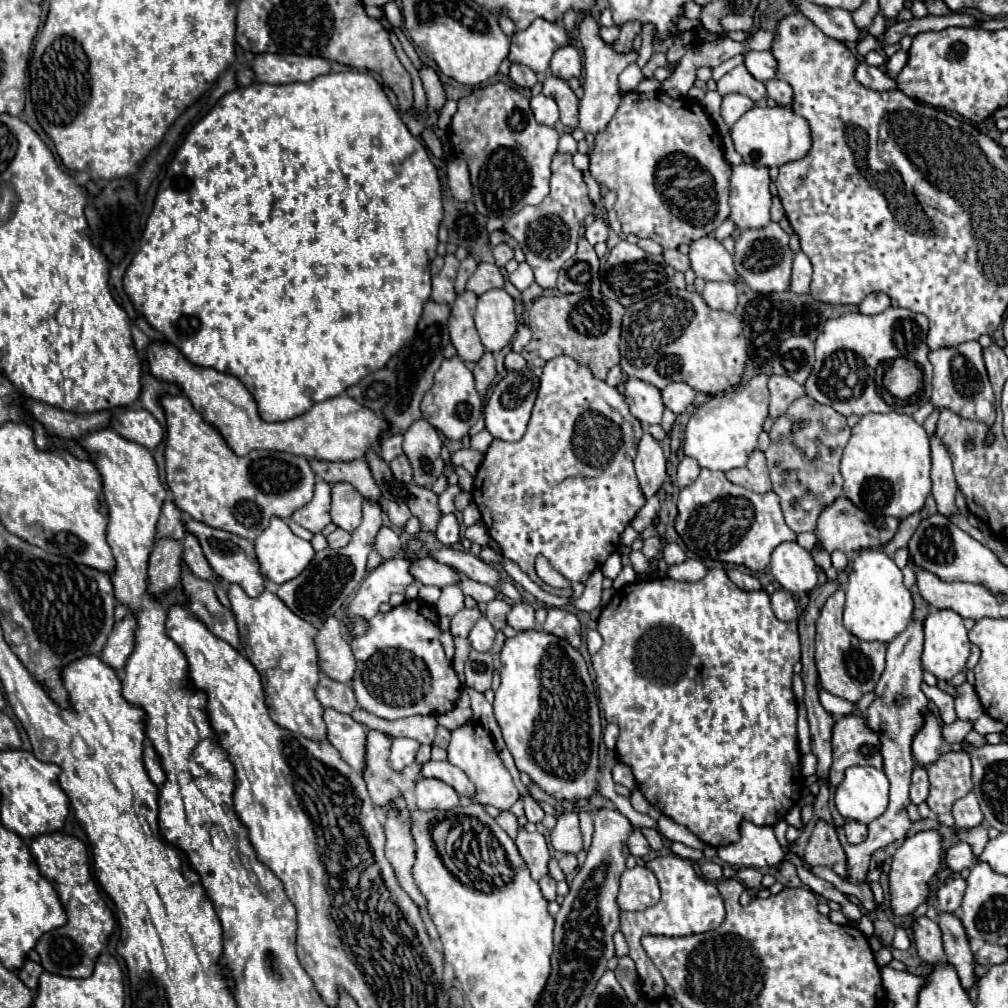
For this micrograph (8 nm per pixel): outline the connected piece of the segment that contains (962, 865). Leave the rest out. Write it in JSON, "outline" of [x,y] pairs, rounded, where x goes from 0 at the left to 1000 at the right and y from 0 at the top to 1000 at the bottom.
{"outline":[[[950,836],[950,838],[946,838],[946,840],[942,840],[942,842],[938,844],[937,854],[938,854],[938,860],[940,860],[942,864],[954,866],[956,862],[962,862],[962,860],[966,858],[966,848],[964,848],[962,838]]]}

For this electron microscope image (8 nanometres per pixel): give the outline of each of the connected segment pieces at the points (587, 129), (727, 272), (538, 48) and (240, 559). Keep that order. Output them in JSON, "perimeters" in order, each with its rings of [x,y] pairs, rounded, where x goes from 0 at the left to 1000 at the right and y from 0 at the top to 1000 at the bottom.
{"perimeters":[[[[581,15],[581,19],[573,25],[573,31],[575,31],[575,43],[579,47],[579,55],[581,55],[581,64],[579,64],[579,70],[581,70],[581,76],[579,76],[579,96],[575,100],[575,128],[579,132],[595,132],[597,128],[601,128],[601,124],[605,122],[605,118],[609,116],[613,104],[615,104],[615,98],[617,98],[617,92],[615,92],[615,86],[613,86],[613,74],[617,72],[617,68],[623,64],[623,63],[629,63],[631,61],[631,53],[623,53],[623,55],[615,55],[607,49],[605,43],[597,41],[593,31],[595,31],[595,25],[585,17]]],[[[696,235],[685,243],[685,259],[690,275],[698,279],[734,279],[726,253],[708,235]]],[[[532,19],[524,29],[506,37],[506,61],[526,66],[530,72],[542,72],[550,51],[567,45],[565,35],[552,23]]],[[[181,511],[181,515],[183,515],[183,521],[185,521],[185,527],[192,529],[192,533],[196,533],[200,547],[202,547],[202,553],[206,555],[206,559],[212,564],[214,570],[218,570],[226,578],[238,580],[244,586],[244,590],[248,590],[248,592],[256,592],[262,586],[264,576],[256,566],[256,557],[254,557],[250,537],[240,535],[240,533],[226,529],[226,527],[220,527],[220,525],[212,525],[212,523],[200,519],[200,517],[192,517],[188,511]]]]}

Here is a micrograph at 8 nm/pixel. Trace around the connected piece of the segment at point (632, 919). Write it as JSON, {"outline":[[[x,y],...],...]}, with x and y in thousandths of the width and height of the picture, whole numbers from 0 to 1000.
{"outline":[[[661,848],[661,850],[651,850],[647,854],[641,854],[641,860],[651,868],[657,890],[649,900],[643,900],[641,904],[635,906],[615,906],[615,924],[619,926],[623,938],[625,938],[625,949],[631,955],[631,963],[637,973],[635,987],[643,995],[651,995],[659,991],[661,987],[661,975],[657,967],[651,961],[643,961],[641,957],[641,945],[635,938],[635,932],[641,928],[659,928],[659,930],[679,930],[679,928],[688,928],[688,926],[700,926],[718,914],[718,896],[716,890],[710,882],[708,876],[694,872],[687,858],[671,848]]]}

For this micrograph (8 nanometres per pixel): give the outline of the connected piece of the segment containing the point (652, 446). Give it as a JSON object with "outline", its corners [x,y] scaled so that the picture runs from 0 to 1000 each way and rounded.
{"outline":[[[639,430],[633,439],[629,465],[641,493],[647,493],[661,475],[661,453],[645,430]]]}

